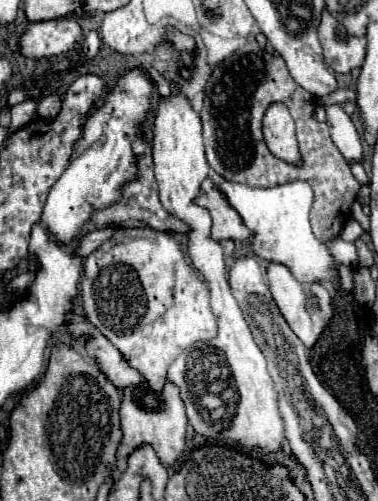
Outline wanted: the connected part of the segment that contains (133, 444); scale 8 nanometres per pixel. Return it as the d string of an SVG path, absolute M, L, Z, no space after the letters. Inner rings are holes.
M166 382L164 390L158 394L158 398L164 400L164 404L160 404L160 410L156 412L144 412L140 408L140 404L132 402L132 396L140 392L136 392L134 388L126 388L124 390L124 398L122 398L122 406L120 406L120 416L122 416L122 432L124 432L124 440L120 444L120 452L116 452L118 464L116 470L124 472L128 468L128 456L138 450L140 446L148 444L154 448L154 452L158 454L160 462L164 464L164 468L174 468L184 460L184 448L186 448L186 412L184 412L184 404L180 400L178 388L170 382Z

